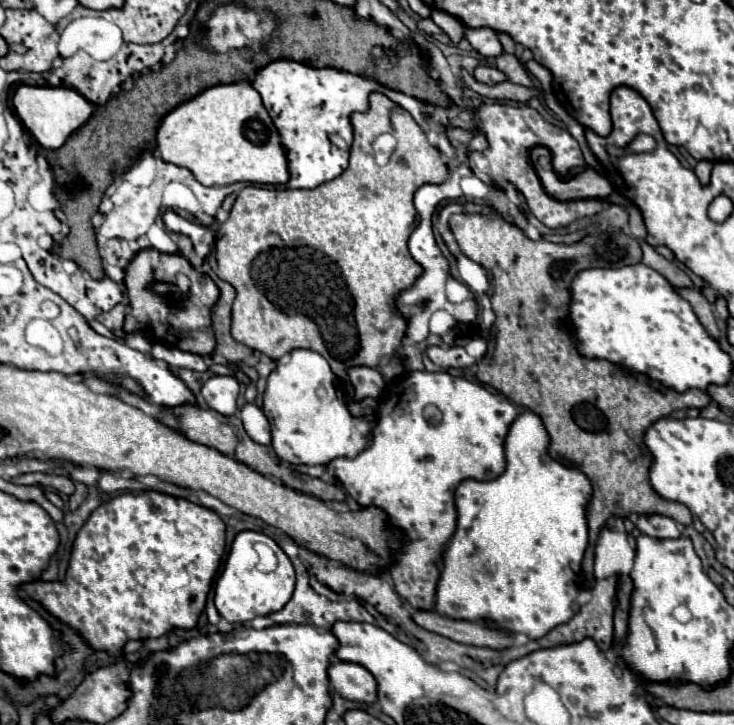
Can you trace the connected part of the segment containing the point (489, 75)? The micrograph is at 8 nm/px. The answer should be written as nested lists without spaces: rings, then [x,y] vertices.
[[[482,64],[474,70],[474,78],[482,84],[500,84],[504,82],[504,72],[500,72],[498,68],[494,66],[488,66],[488,64]]]

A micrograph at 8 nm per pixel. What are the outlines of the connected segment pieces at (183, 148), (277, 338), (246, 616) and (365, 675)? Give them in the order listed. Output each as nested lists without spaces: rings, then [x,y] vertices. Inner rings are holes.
[[[250,82],[212,86],[194,96],[192,100],[176,106],[170,114],[164,116],[158,128],[158,154],[166,162],[188,168],[204,186],[224,186],[234,182],[286,184],[290,180],[286,150],[282,146],[280,134],[268,110],[264,108],[260,94],[252,88]]]
[[[372,94],[370,96],[370,110],[364,112],[364,114],[358,114],[354,112],[350,116],[350,122],[352,122],[352,128],[354,128],[354,142],[352,142],[352,148],[350,148],[350,166],[346,168],[346,172],[342,172],[338,178],[330,180],[330,182],[324,182],[320,184],[318,188],[314,190],[274,190],[274,188],[256,188],[256,186],[248,186],[244,190],[240,190],[232,210],[230,210],[230,216],[228,220],[218,228],[216,232],[216,242],[214,242],[214,248],[216,248],[216,274],[220,280],[228,282],[234,286],[236,290],[236,300],[234,300],[234,306],[232,306],[232,338],[252,350],[258,350],[266,356],[270,356],[272,360],[278,360],[282,358],[284,354],[288,354],[292,348],[310,348],[318,354],[322,354],[332,372],[342,378],[342,380],[348,380],[348,368],[354,368],[354,366],[368,366],[368,368],[376,368],[380,364],[380,360],[384,356],[390,356],[396,352],[396,348],[400,346],[402,338],[404,338],[404,332],[406,332],[406,320],[398,320],[392,304],[394,304],[394,296],[406,288],[410,288],[418,274],[422,274],[422,268],[412,260],[410,252],[408,252],[408,236],[412,234],[412,230],[416,228],[416,208],[414,208],[414,192],[422,186],[422,184],[442,184],[446,178],[448,178],[448,168],[440,156],[440,152],[430,146],[424,130],[416,124],[416,120],[406,112],[402,110],[400,106],[396,106],[394,102],[390,102],[384,94]],[[390,132],[398,144],[390,156],[390,162],[386,166],[378,166],[376,160],[374,160],[374,150],[372,150],[372,142],[376,140],[376,136],[380,134],[386,134]]]
[[[252,530],[240,532],[234,538],[224,570],[214,584],[214,606],[218,608],[220,618],[232,624],[244,624],[254,620],[256,616],[268,616],[272,612],[282,610],[282,606],[286,606],[286,602],[292,598],[292,592],[294,592],[294,566],[290,558],[282,552],[282,548],[262,532],[252,532]],[[256,542],[268,544],[278,556],[278,568],[274,572],[264,574],[256,568],[256,552],[254,552]]]
[[[332,660],[328,666],[330,686],[346,700],[352,702],[374,702],[376,700],[376,682],[374,676],[364,666],[354,666],[350,662]]]

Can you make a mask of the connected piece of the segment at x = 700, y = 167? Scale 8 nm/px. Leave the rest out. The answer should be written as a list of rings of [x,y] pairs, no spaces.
[[[702,160],[702,162],[698,162],[698,164],[694,166],[694,174],[698,176],[698,180],[700,180],[702,184],[708,184],[708,182],[710,182],[710,170],[712,170],[712,164],[710,164],[708,160]]]

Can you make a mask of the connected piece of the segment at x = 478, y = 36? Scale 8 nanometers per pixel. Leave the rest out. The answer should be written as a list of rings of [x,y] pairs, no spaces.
[[[466,28],[466,40],[470,42],[470,46],[478,54],[482,54],[486,58],[496,58],[496,56],[500,56],[504,52],[494,30],[486,30],[486,28],[470,30],[470,28]]]

